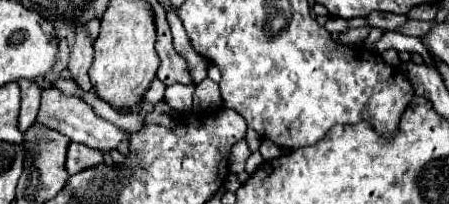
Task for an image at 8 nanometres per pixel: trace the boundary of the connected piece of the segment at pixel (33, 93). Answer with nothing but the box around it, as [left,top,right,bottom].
[18,79,40,133]

